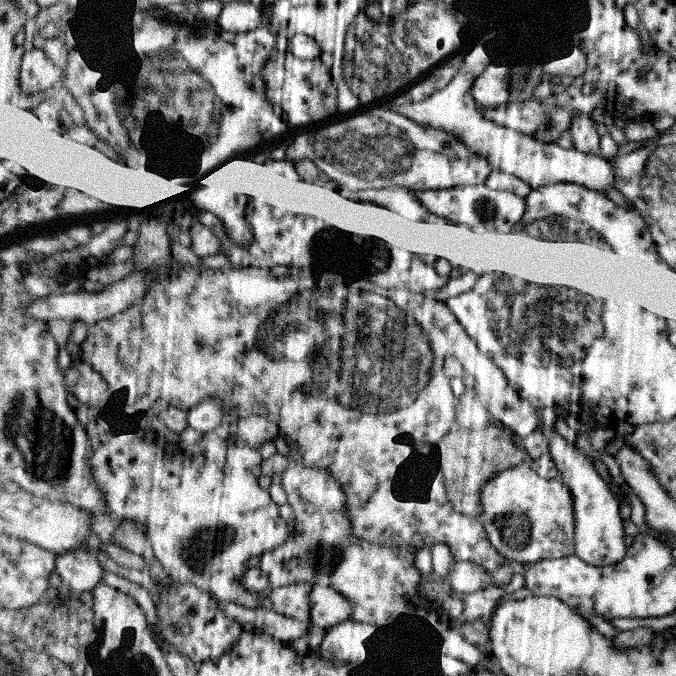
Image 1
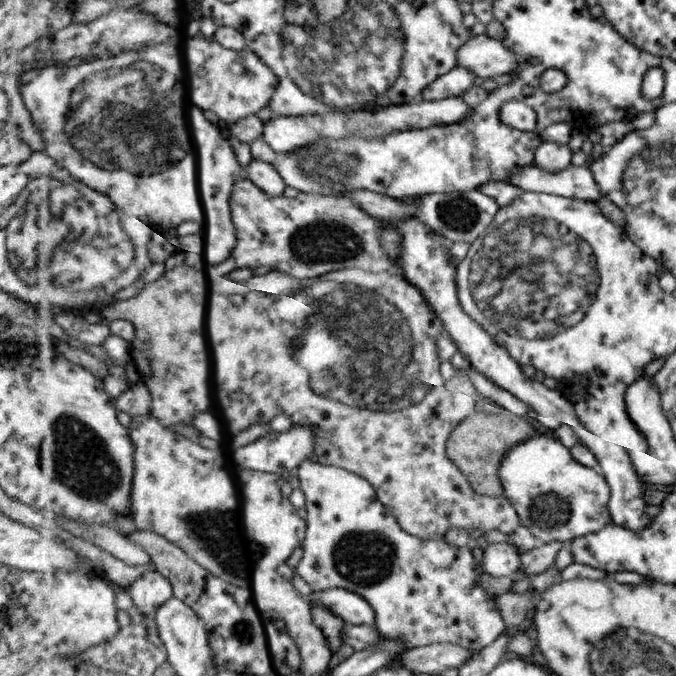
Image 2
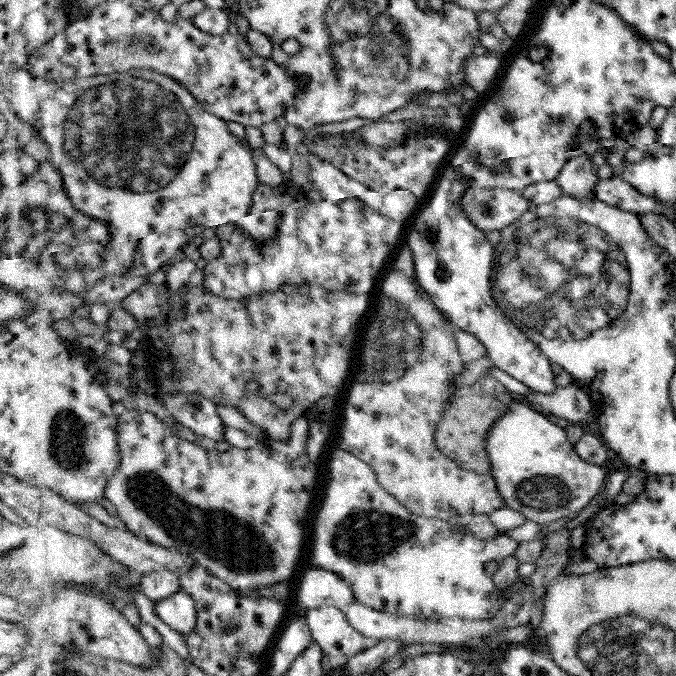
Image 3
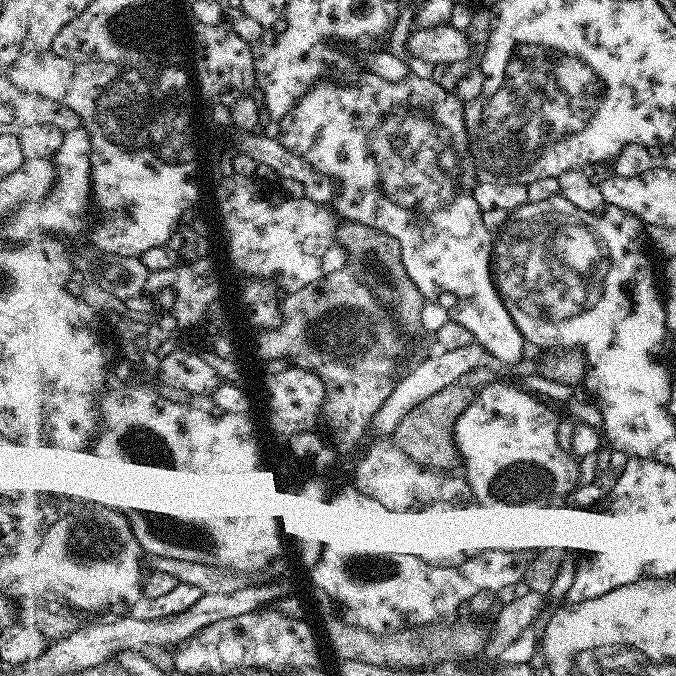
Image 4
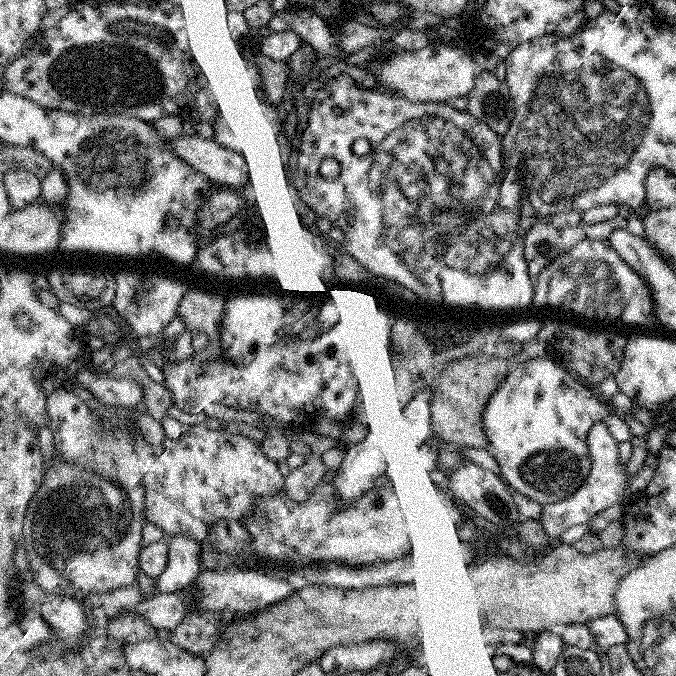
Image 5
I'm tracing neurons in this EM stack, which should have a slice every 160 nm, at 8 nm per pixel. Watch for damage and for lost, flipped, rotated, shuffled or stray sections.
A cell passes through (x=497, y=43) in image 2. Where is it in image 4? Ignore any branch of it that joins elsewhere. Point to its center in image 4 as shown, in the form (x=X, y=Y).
(x=441, y=45)

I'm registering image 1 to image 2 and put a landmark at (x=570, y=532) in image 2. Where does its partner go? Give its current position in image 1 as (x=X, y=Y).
(x=535, y=554)

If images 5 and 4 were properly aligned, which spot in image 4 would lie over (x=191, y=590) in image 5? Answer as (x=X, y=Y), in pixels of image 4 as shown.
(x=211, y=609)

